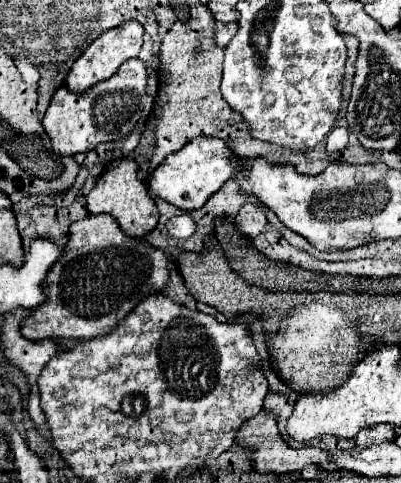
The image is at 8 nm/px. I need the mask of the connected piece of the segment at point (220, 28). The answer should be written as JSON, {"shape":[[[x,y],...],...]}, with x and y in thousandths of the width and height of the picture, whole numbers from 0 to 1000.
{"shape":[[[574,43],[574,48],[539,48],[539,93],[559,97],[564,89],[574,89],[574,81],[589,68],[589,60],[594,60],[594,48],[584,48],[584,43]]]}

